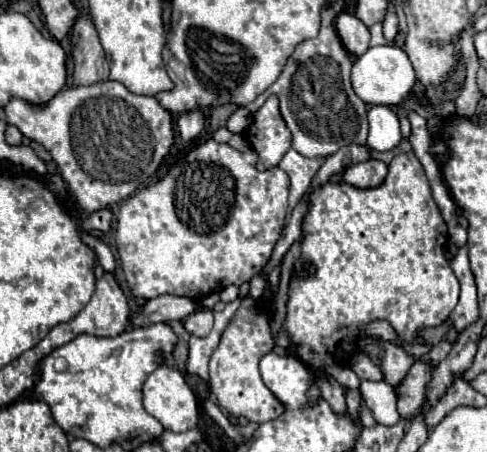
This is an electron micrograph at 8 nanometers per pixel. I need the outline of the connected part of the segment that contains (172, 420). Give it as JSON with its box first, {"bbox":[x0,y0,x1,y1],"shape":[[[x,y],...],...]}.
{"bbox":[143,365,197,433],"shape":[[[161,365],[147,377],[143,387],[143,405],[167,431],[181,433],[197,427],[197,399],[183,375],[173,367]]]}

